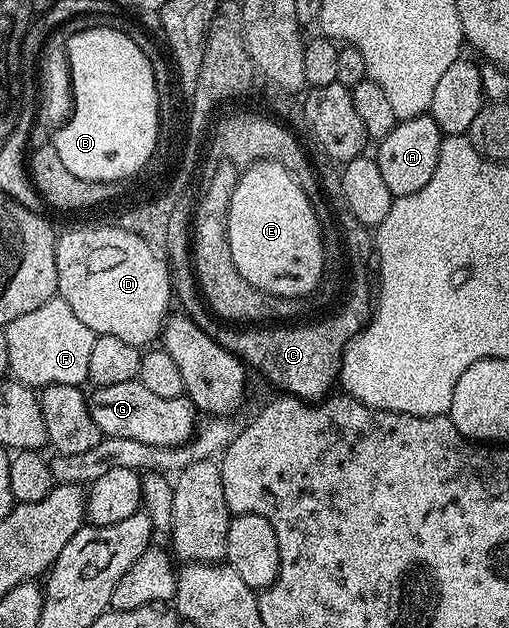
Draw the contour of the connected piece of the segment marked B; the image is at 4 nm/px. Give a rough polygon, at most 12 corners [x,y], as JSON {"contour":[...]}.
{"contour":[[128,33],[66,43],[74,108],[52,143],[76,178],[154,160],[158,92]]}

